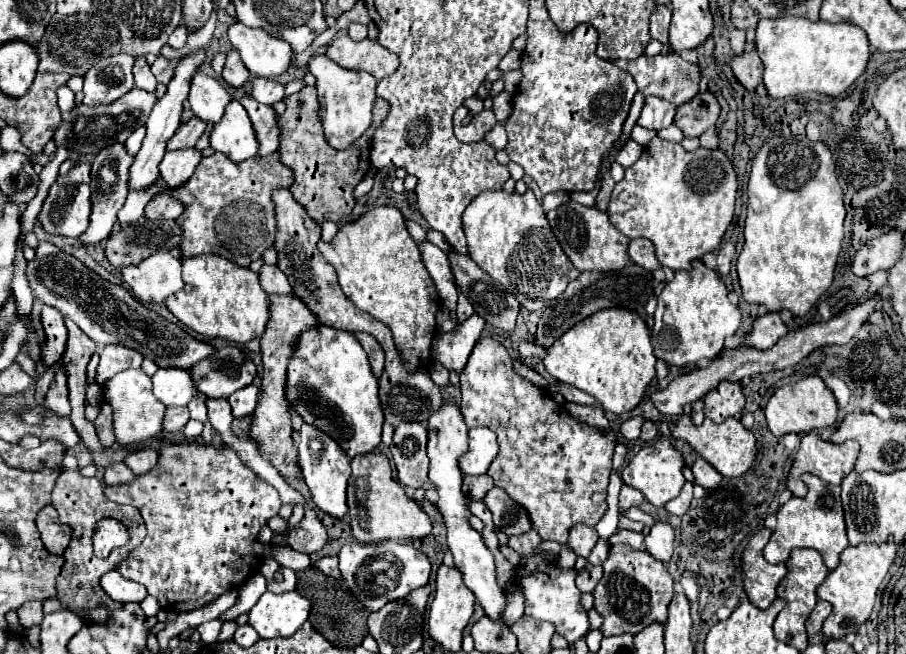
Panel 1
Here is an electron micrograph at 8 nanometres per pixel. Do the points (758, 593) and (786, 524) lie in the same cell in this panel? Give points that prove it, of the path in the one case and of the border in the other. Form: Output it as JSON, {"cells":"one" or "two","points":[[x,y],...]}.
{"cells":"two","points":[[773,530],[771,540],[763,549],[765,559],[772,564],[786,562]]}

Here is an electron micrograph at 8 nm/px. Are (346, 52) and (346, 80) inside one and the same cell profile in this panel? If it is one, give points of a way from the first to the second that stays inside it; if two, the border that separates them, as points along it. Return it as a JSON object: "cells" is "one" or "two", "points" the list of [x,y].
{"cells":"two","points":[[325,55],[332,59],[339,67],[343,67],[343,69],[370,73],[378,81]]}

